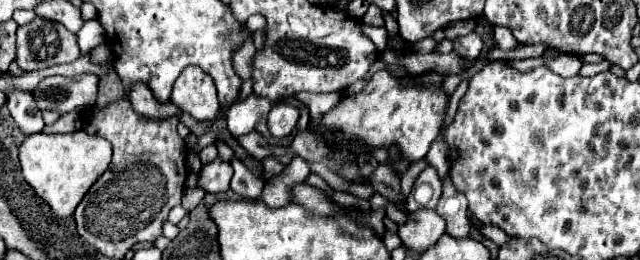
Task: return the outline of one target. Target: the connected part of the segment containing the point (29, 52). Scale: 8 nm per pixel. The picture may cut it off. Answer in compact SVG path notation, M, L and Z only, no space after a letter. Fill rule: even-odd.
M40 16L30 24L18 26L16 46L16 62L26 72L74 62L80 56L76 34L66 30L64 24Z

